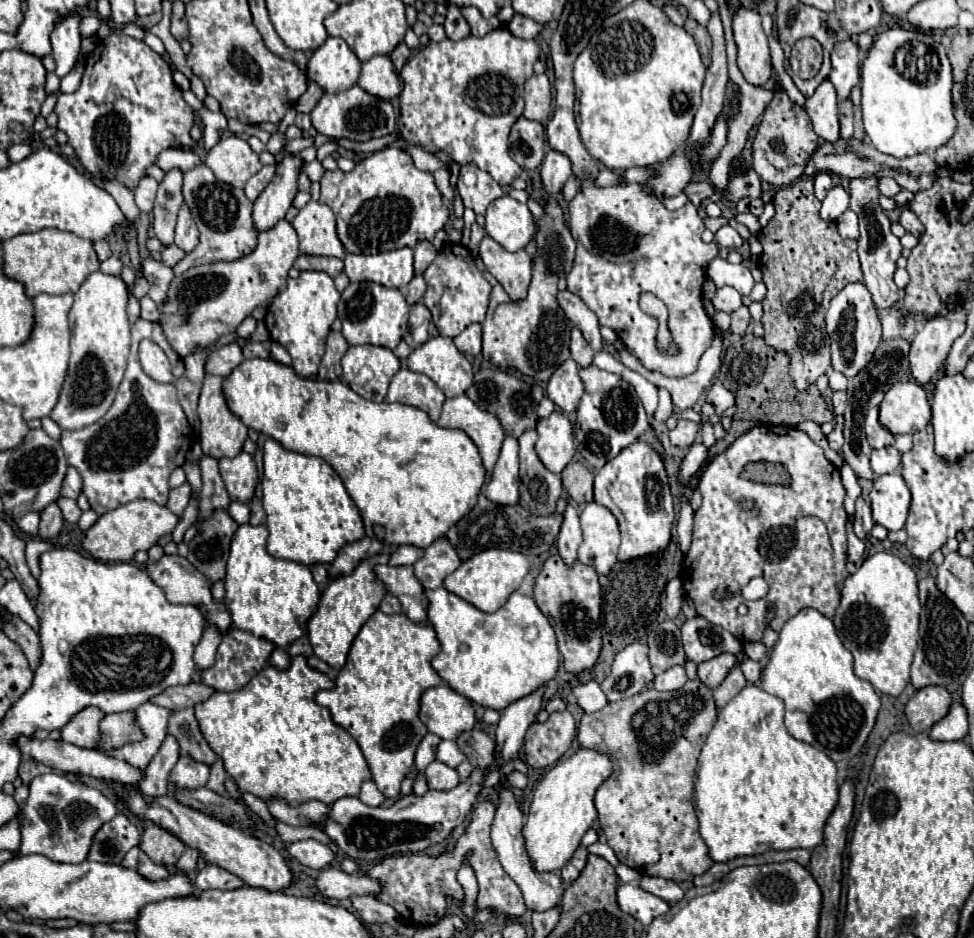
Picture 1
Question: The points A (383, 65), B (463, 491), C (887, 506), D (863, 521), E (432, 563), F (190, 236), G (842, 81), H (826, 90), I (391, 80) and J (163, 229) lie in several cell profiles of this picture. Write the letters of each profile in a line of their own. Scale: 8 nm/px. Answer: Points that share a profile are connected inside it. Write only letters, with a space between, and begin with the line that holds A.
A I
B
C
D
E
F
G
H
J

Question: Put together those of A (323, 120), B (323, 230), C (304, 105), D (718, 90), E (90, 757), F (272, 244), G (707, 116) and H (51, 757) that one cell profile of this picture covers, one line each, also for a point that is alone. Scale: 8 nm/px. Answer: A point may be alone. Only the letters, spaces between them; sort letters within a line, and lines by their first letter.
A
B
C
D G
E H
F

